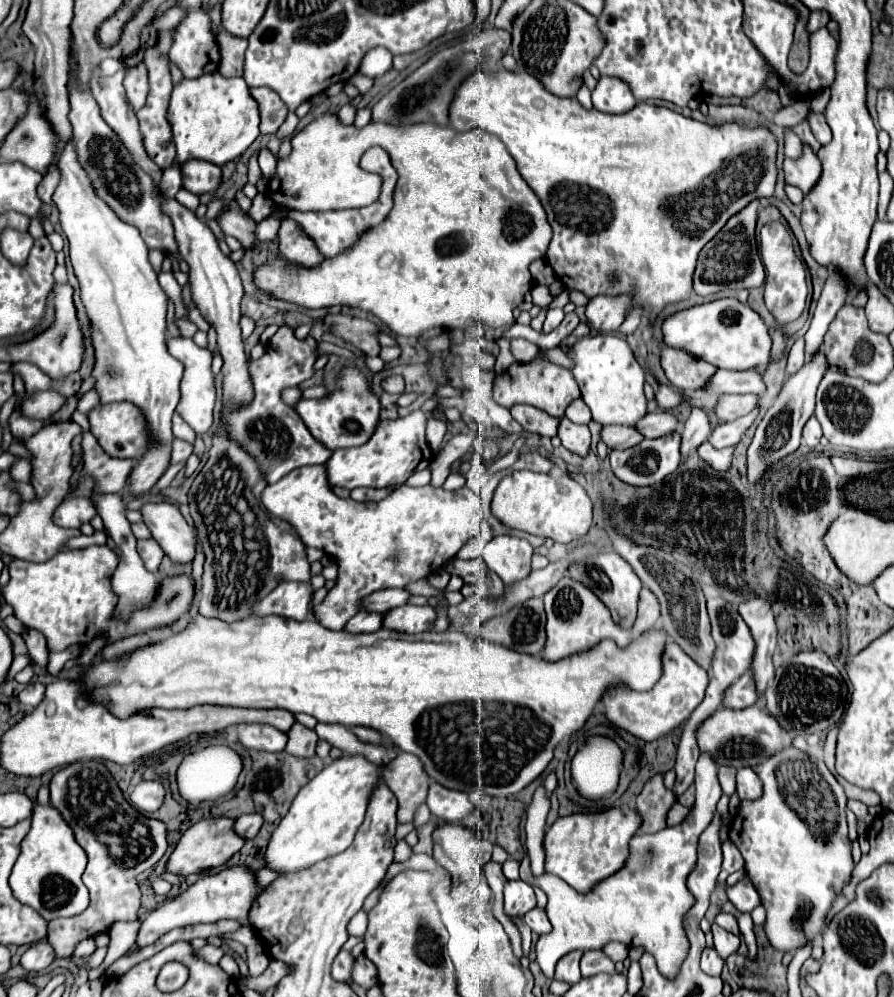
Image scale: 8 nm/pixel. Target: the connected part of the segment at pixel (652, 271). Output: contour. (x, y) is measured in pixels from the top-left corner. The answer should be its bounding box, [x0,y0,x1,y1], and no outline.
[449,69,777,318]

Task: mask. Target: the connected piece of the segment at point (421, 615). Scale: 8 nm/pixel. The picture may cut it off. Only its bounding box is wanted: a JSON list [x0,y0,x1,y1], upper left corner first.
[383,604,437,634]

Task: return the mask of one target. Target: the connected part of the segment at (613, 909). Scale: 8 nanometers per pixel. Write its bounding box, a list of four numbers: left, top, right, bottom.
[519,754,723,980]

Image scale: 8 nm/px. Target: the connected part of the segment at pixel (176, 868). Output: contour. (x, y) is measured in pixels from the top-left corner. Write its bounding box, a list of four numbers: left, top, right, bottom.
[165,818,245,876]

